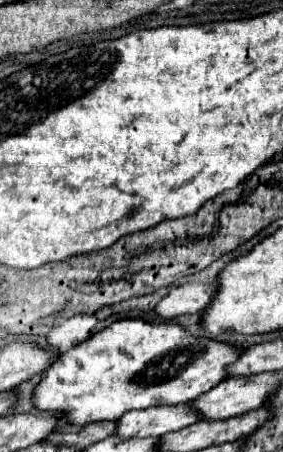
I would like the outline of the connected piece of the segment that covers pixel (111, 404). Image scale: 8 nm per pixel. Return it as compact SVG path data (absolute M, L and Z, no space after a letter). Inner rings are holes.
M127 317L67 351L65 361L57 361L35 387L33 403L41 411L67 413L67 421L75 425L117 421L133 409L195 401L227 379L227 367L241 353L231 343L193 337L177 323L149 323L139 317Z

